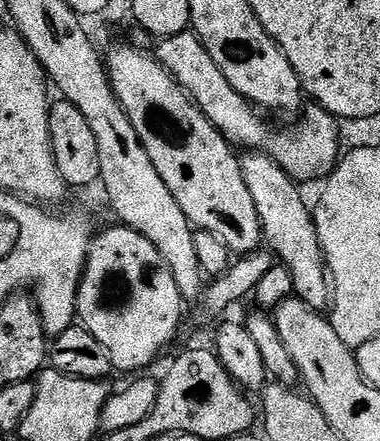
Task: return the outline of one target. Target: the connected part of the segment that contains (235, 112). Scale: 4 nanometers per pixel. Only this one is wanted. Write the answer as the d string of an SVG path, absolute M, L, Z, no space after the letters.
M192 30L164 37L158 44L161 45L155 49L157 59L177 79L179 86L183 86L185 93L197 103L199 110L203 110L205 117L225 135L230 144L241 150L265 152L292 180L298 182L324 181L336 168L343 152L343 147L341 148L342 125L336 116L320 106L313 106L309 113L306 111L290 127L294 127L290 132L272 132L268 122L264 120L266 117L245 100L243 94L239 94L235 86L227 82L227 78L223 78L223 70L215 66L211 54L207 54L207 50L201 45L200 38Z

